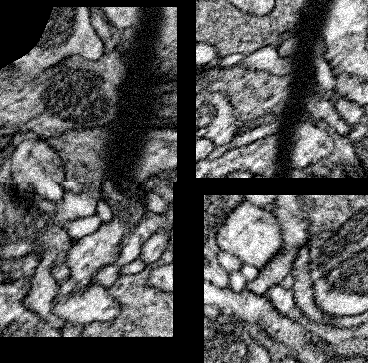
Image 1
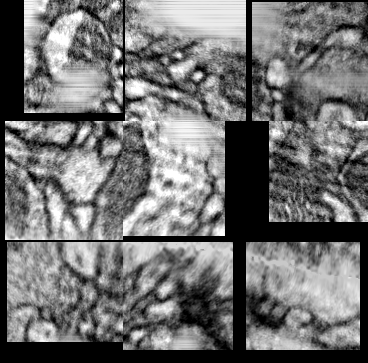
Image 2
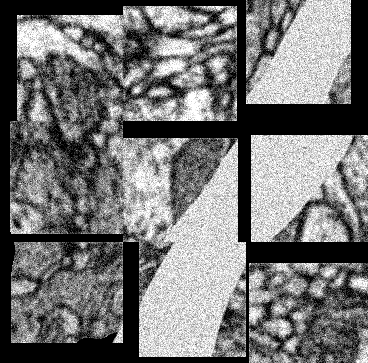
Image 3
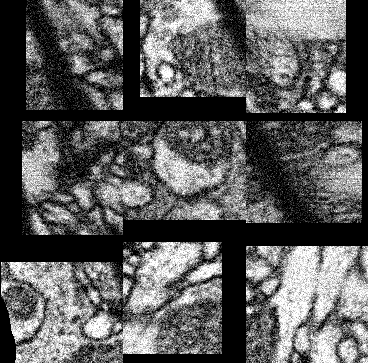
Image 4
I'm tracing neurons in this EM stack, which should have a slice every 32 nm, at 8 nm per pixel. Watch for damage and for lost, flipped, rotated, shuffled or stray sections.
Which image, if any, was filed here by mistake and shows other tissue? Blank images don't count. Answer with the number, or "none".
none

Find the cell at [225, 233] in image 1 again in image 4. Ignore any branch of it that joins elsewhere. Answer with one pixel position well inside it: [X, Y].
[160, 269]

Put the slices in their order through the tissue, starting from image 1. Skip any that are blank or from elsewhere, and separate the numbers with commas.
1, 3, 2, 4

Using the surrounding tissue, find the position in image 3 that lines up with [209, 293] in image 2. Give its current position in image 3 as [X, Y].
[123, 55]

